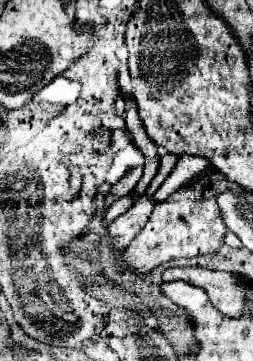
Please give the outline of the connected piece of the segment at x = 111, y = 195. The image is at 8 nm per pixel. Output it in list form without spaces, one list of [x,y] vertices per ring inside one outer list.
[[[135,167],[135,169],[129,171],[123,179],[119,179],[119,181],[111,187],[111,191],[107,193],[107,197],[105,197],[105,205],[111,205],[115,199],[119,199],[119,197],[131,193],[131,191],[135,189],[137,181],[141,179],[141,175],[143,175],[143,167]]]

